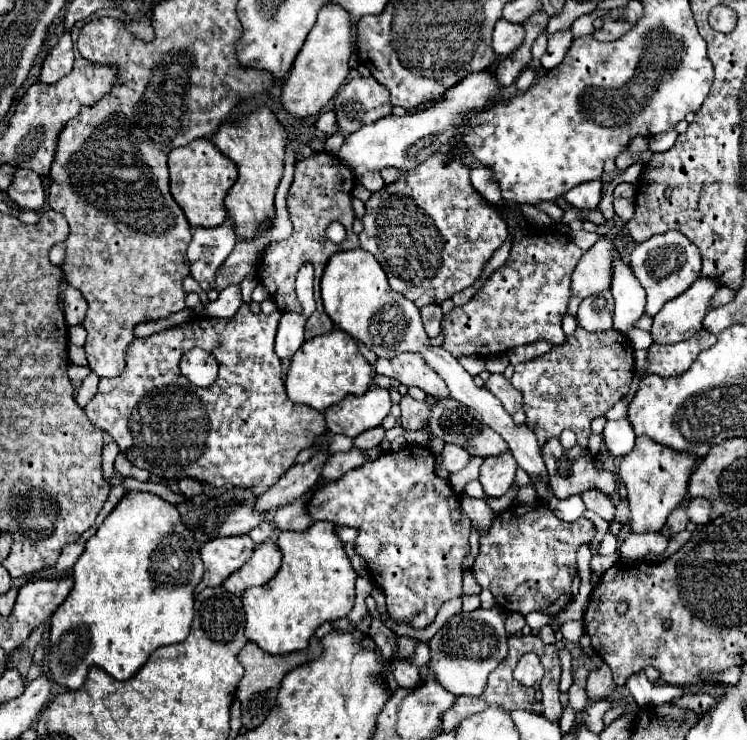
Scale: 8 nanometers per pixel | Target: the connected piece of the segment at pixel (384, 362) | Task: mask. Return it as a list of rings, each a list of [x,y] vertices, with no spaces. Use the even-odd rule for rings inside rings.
[[[401,353],[393,359],[377,359],[373,369],[377,375],[399,379],[407,387],[419,387],[435,399],[449,397],[447,385],[433,369],[429,369],[423,357],[417,357],[417,353]]]

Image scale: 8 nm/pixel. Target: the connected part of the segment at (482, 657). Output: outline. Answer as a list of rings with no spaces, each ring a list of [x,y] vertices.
[[[477,609],[471,613],[453,615],[433,639],[429,639],[431,659],[427,667],[435,675],[441,687],[453,695],[481,697],[487,687],[489,673],[505,659],[507,655],[507,631],[505,631],[505,613],[501,609]]]

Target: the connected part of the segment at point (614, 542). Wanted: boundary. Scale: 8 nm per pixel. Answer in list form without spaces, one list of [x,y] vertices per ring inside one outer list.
[[[607,532],[600,543],[599,554],[602,556],[611,555],[617,552],[621,544],[621,541],[616,539],[610,532]]]

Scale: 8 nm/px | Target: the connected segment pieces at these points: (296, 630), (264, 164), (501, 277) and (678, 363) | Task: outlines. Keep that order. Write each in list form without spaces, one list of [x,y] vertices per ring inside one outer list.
[[[315,521],[301,535],[295,531],[279,533],[277,545],[283,553],[283,565],[277,577],[265,587],[247,589],[243,599],[245,635],[263,651],[283,655],[301,651],[309,645],[315,629],[331,619],[345,617],[355,603],[357,573],[337,535],[337,523]]]
[[[259,107],[249,115],[245,115],[243,119],[221,123],[219,129],[209,139],[217,145],[217,149],[223,155],[227,155],[239,167],[239,179],[229,189],[225,207],[227,207],[227,215],[233,219],[237,237],[253,239],[255,231],[261,225],[265,225],[267,217],[275,213],[273,197],[283,177],[287,133],[283,125],[277,121],[277,117],[271,113],[271,109]]]
[[[521,221],[515,233],[507,263],[489,275],[489,279],[483,283],[483,287],[473,295],[469,303],[465,303],[463,307],[455,307],[443,319],[443,333],[445,333],[443,347],[455,357],[461,357],[461,355],[487,357],[487,355],[505,353],[513,347],[529,345],[535,341],[549,341],[553,347],[565,345],[567,335],[561,329],[561,321],[563,321],[563,315],[567,313],[567,305],[571,299],[571,275],[581,255],[583,251],[573,243],[569,235],[555,233],[555,231],[537,233],[531,229],[527,221]]]
[[[701,329],[691,339],[679,341],[675,345],[653,343],[647,349],[649,361],[643,371],[637,371],[637,375],[641,377],[641,373],[655,373],[659,377],[679,377],[691,367],[691,363],[697,359],[697,355],[703,349],[709,349],[715,343],[715,339],[717,337],[713,333],[709,333],[707,329]]]

